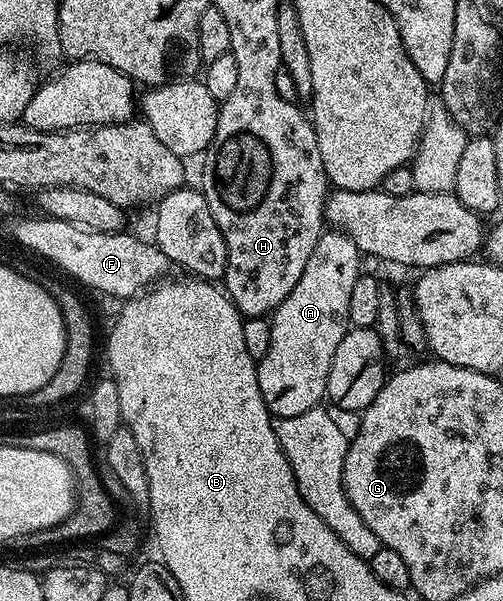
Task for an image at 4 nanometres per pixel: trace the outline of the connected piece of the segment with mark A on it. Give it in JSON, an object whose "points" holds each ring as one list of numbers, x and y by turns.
{"points":[[323,232,297,287,270,314,269,347,257,362,257,387,261,387,261,399,265,399,272,418,301,415,324,400,333,351,349,328,349,295,360,276,360,258,357,243,345,233]]}

